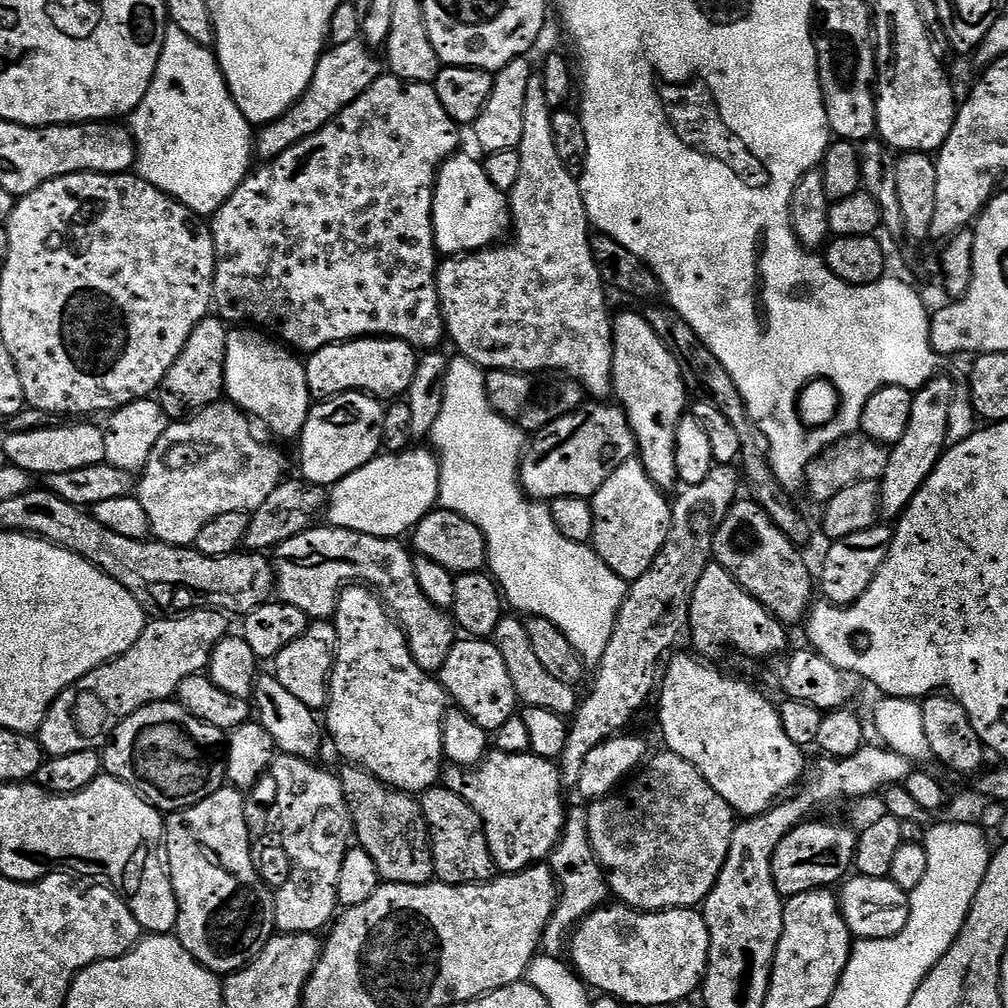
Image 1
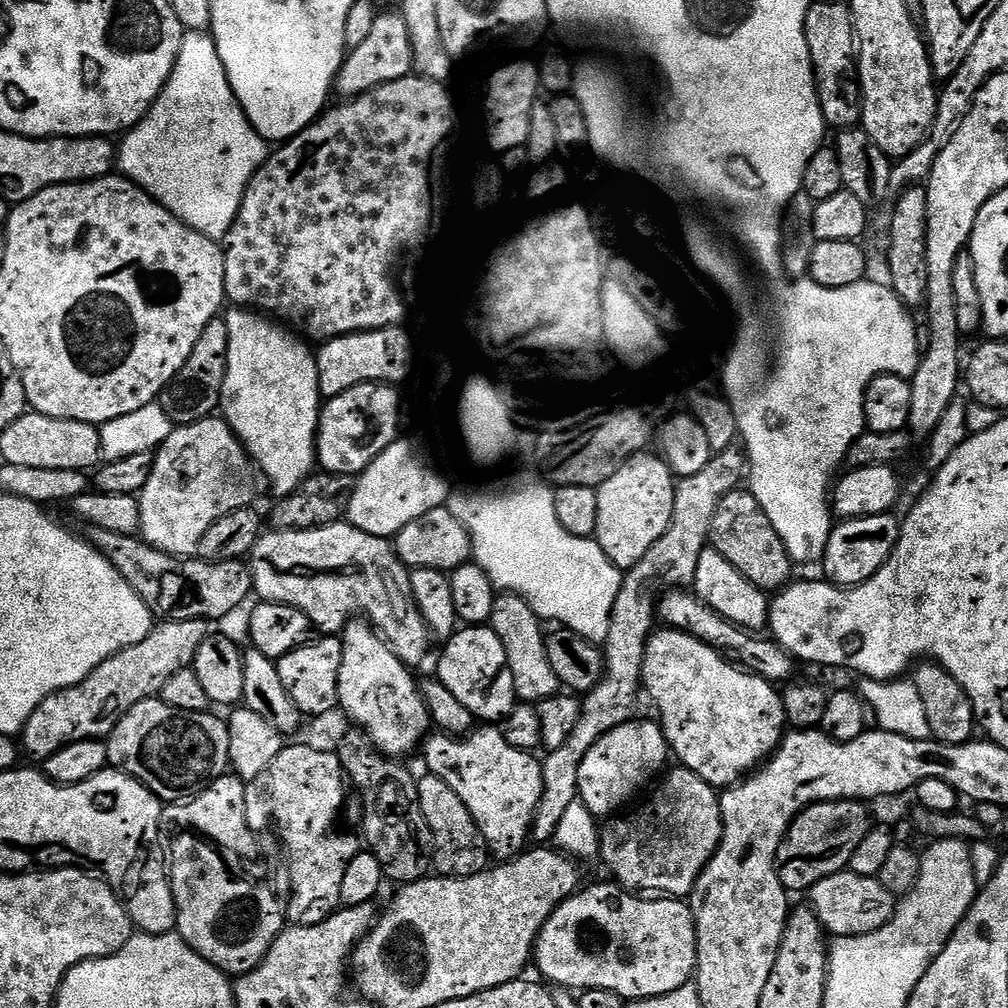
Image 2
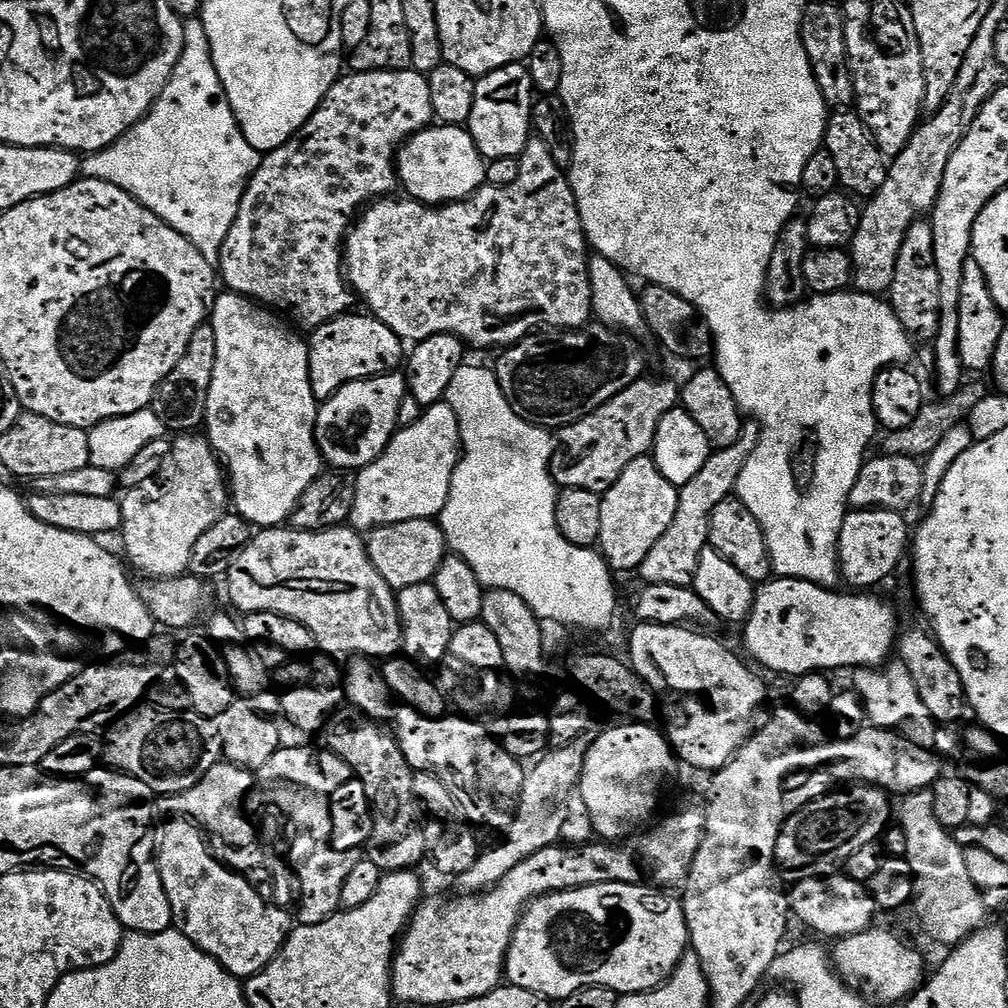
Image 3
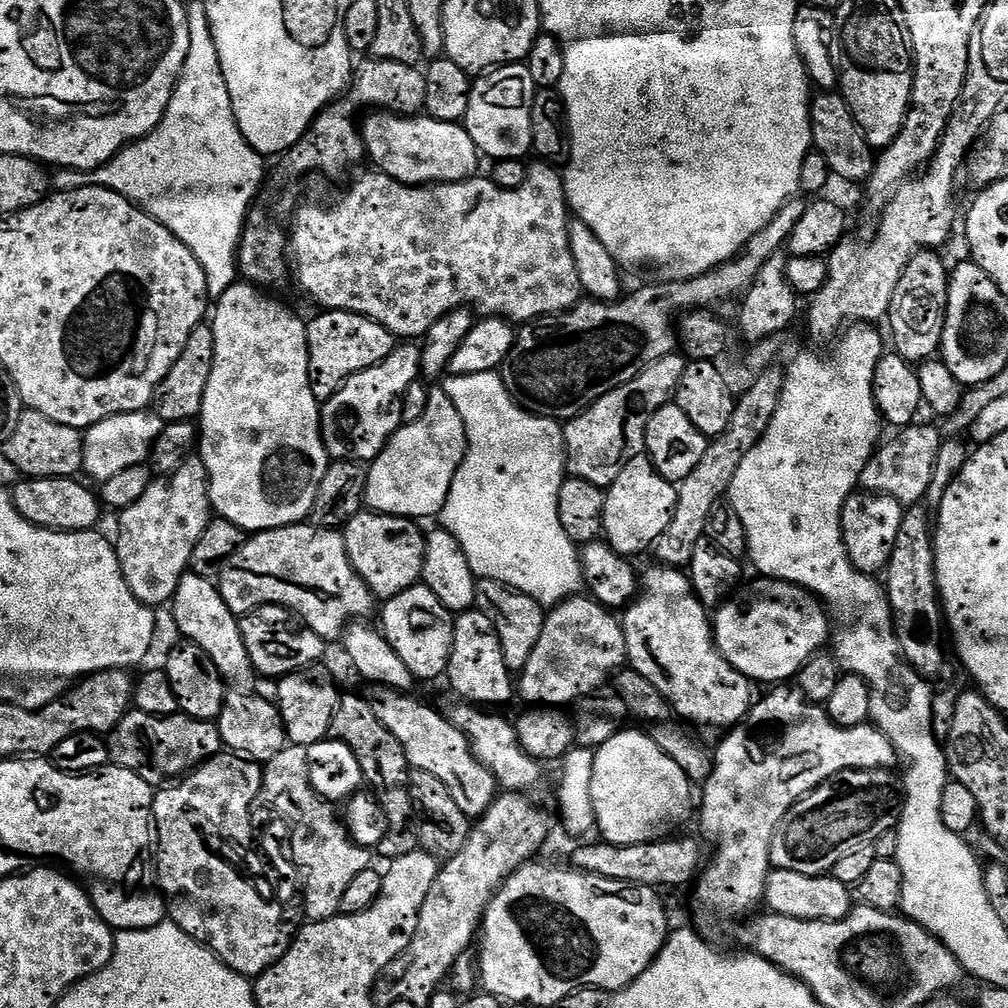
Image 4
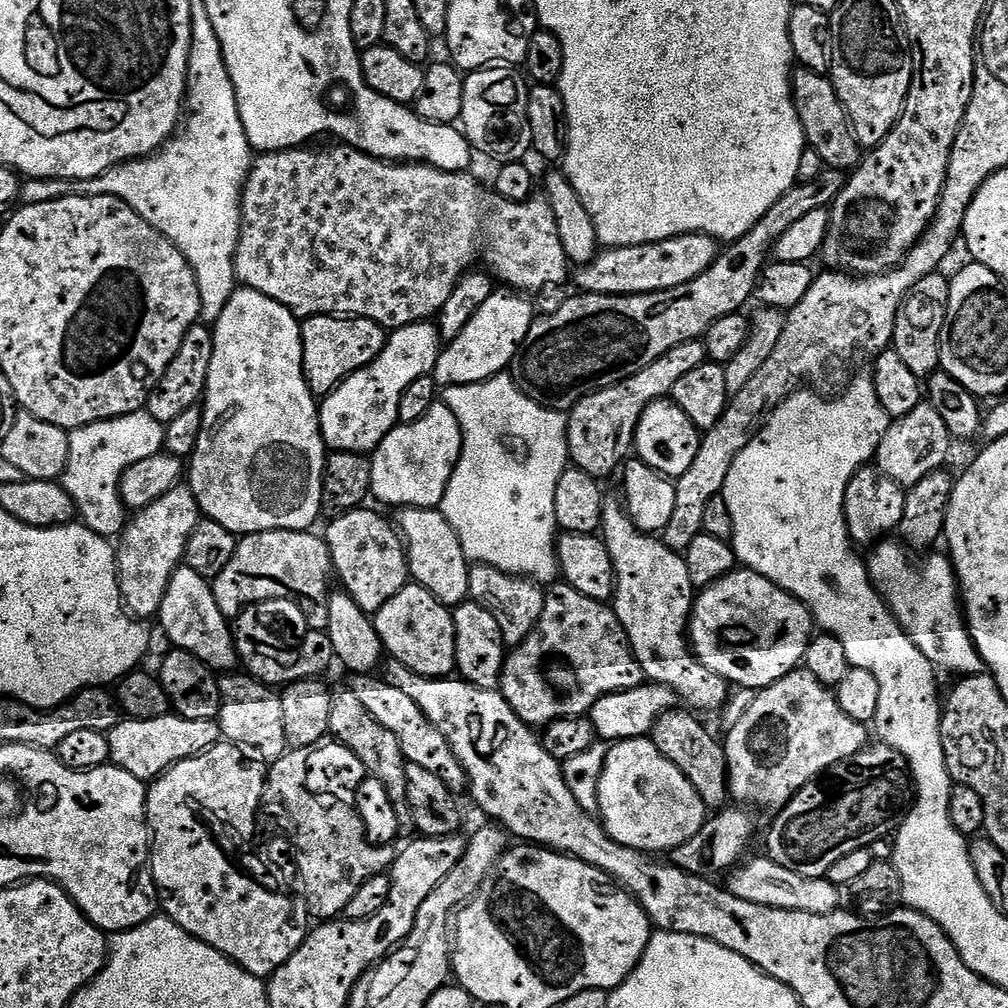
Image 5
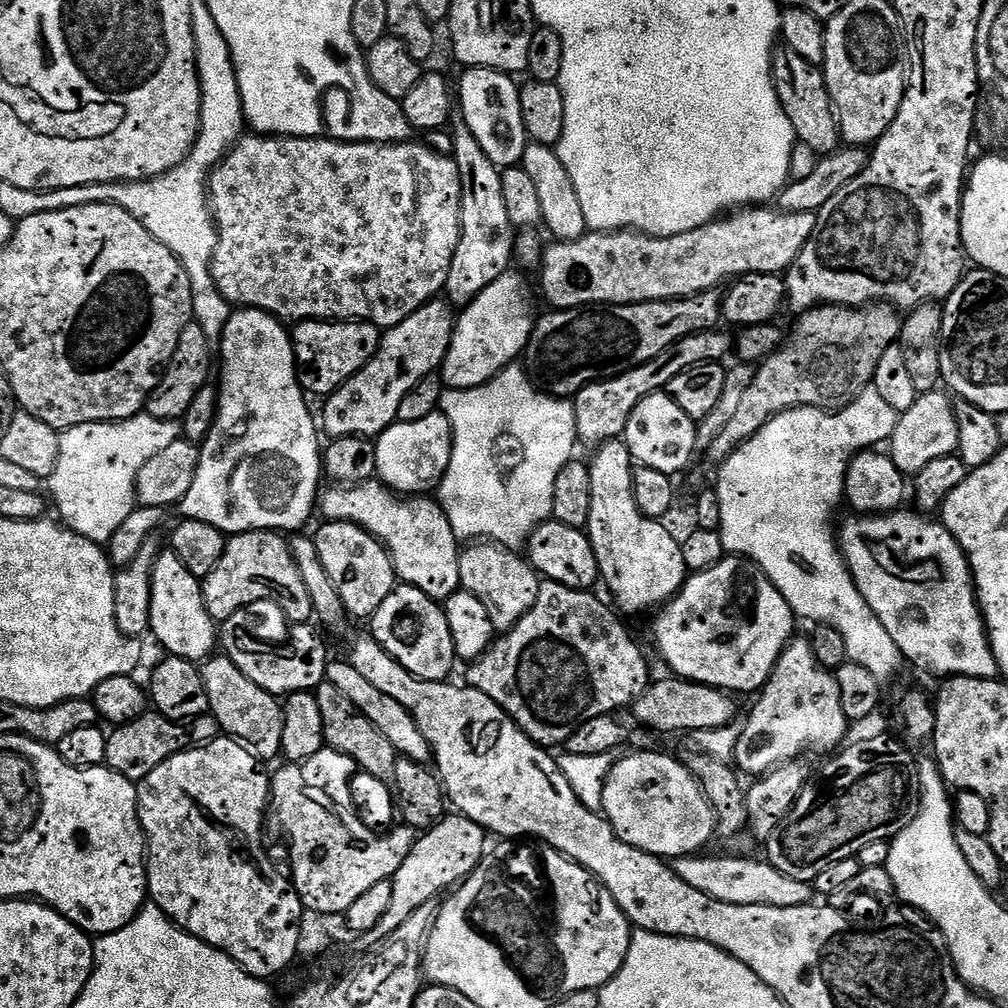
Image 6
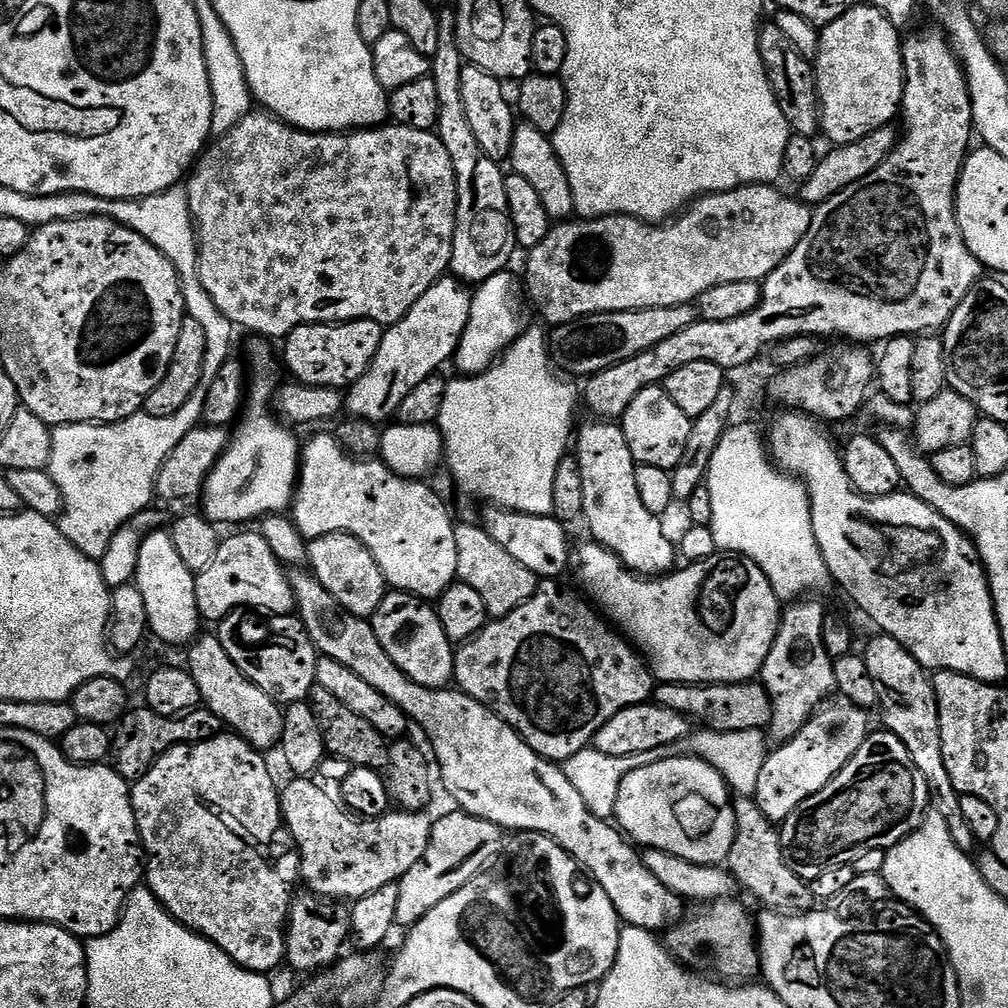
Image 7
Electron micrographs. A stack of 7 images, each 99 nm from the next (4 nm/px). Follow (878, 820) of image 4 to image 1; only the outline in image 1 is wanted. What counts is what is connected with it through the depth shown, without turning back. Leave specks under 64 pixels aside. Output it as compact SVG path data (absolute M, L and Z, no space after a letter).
M805 822L798 825L790 834L786 834L786 838L782 838L782 842L778 842L774 850L772 877L781 897L831 889L839 885L853 867L857 833L851 832L848 828L839 828L836 824L812 823Z

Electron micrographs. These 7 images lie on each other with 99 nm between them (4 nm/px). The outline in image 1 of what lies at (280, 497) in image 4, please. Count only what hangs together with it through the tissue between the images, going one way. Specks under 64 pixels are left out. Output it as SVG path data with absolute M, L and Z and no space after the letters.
M248 326L233 327L226 338L224 391L227 399L249 417L257 416L262 423L268 424L269 430L274 435L281 436L284 440L295 441L300 431L304 429L304 423L314 403L306 382L304 365L305 361L295 351L289 350L271 335Z

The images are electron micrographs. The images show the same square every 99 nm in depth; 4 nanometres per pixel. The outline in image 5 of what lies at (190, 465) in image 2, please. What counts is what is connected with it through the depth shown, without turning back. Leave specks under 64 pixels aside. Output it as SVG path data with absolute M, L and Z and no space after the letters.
M178 486L174 490L170 490L170 494L162 494L162 498L158 498L158 502L139 509L133 516L136 517L133 520L131 517L125 523L123 533L118 540L116 573L120 583L120 596L124 599L124 607L137 620L148 622L151 621L151 616L153 619L160 615L162 598L166 598L166 590L170 586L170 578L174 575L177 568L183 565L186 542L190 542L190 534L194 534L194 530L200 525L202 513L191 487Z

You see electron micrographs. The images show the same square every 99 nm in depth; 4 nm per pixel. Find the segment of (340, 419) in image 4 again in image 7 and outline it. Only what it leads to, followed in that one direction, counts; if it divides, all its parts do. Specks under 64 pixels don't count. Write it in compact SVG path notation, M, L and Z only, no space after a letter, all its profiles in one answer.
M445 274L438 282L434 282L434 286L430 286L430 290L426 290L426 294L422 294L422 298L414 302L414 306L410 306L408 313L385 331L382 346L378 346L378 354L374 354L374 362L370 362L366 374L362 374L362 378L358 378L356 383L347 389L347 415L373 422L391 421L398 406L402 406L402 398L406 398L406 394L410 394L410 390L414 390L414 386L418 386L422 378L440 372L443 364L447 360L449 363L455 357L456 348L470 320L472 298L473 293L469 285L457 280L451 274Z

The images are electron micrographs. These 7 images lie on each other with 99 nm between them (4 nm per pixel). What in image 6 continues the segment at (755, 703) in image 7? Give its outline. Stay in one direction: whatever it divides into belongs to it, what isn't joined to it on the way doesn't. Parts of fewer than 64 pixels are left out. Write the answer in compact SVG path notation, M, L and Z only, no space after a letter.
M653 679L648 689L630 705L630 713L640 724L653 728L656 732L685 732L718 730L737 719L736 704L723 688L712 688L709 684L699 684L693 680Z

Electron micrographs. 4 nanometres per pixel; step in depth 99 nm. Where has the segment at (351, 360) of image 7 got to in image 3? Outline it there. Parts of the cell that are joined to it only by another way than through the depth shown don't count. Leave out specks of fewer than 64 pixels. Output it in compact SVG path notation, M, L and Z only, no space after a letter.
M345 314L315 329L307 341L310 386L317 401L323 402L337 392L343 384L355 380L368 380L371 376L385 376L405 363L406 344L390 326L371 314L352 316Z

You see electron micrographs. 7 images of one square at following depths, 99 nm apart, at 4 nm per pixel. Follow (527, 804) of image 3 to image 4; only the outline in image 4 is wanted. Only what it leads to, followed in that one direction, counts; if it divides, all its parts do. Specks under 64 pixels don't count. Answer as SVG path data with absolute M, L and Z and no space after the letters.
M507 791L473 823L472 833L458 854L443 861L433 886L422 905L417 932L410 946L388 969L387 979L396 980L396 992L412 1004L427 1005L428 999L441 987L460 957L477 939L484 911L498 889L526 863L535 861L540 847L552 832L554 816L539 808L529 797Z

